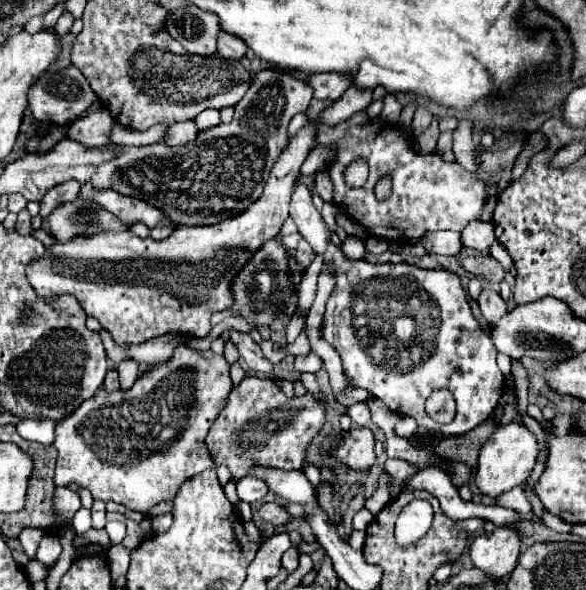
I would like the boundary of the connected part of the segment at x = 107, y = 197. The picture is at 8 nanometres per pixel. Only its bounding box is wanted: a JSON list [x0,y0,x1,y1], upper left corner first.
[79,185,165,227]

